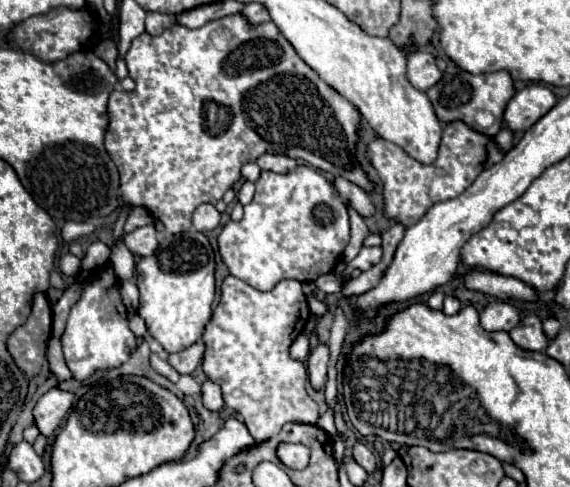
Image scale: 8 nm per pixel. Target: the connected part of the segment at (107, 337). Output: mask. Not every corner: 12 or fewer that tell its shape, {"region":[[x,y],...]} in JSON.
{"region":[[112,270],[88,282],[60,342],[76,380],[128,360]]}

